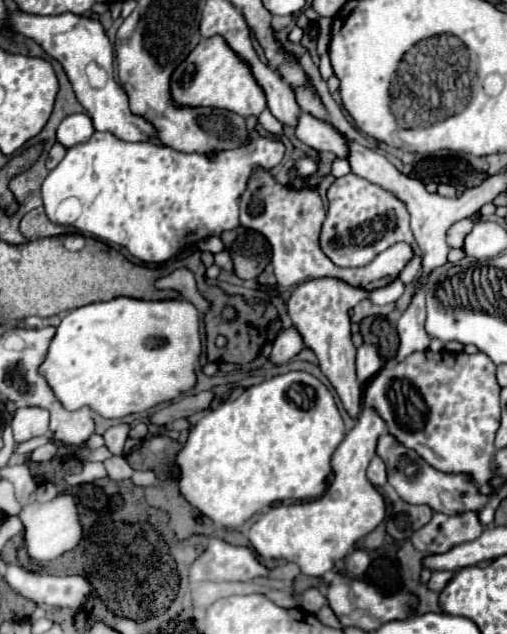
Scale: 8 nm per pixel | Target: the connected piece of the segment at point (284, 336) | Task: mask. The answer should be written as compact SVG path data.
M296 327L284 329L284 333L280 333L280 335L276 337L276 341L272 343L272 353L270 353L268 361L274 363L274 365L286 363L286 361L290 361L296 353L300 353L302 349L304 349L304 343L302 343L302 337L300 337L300 333L296 331Z

